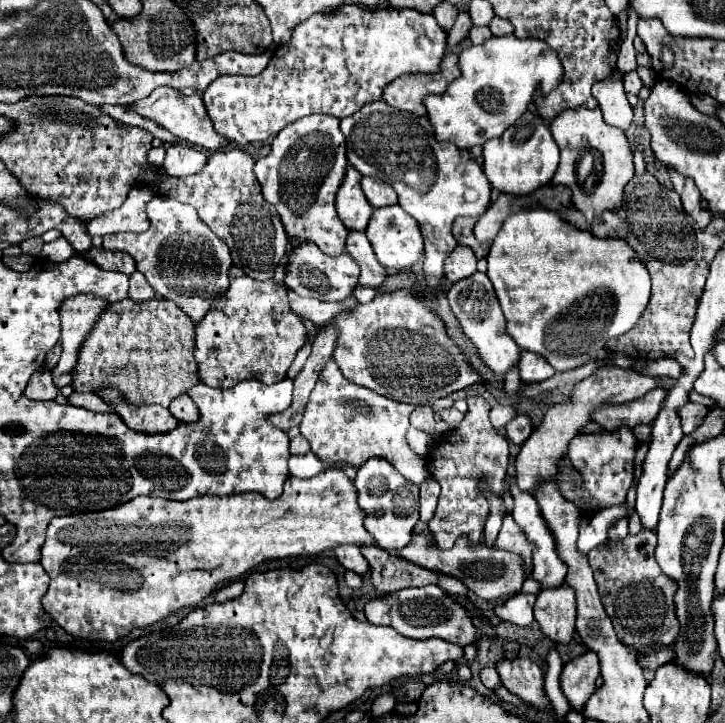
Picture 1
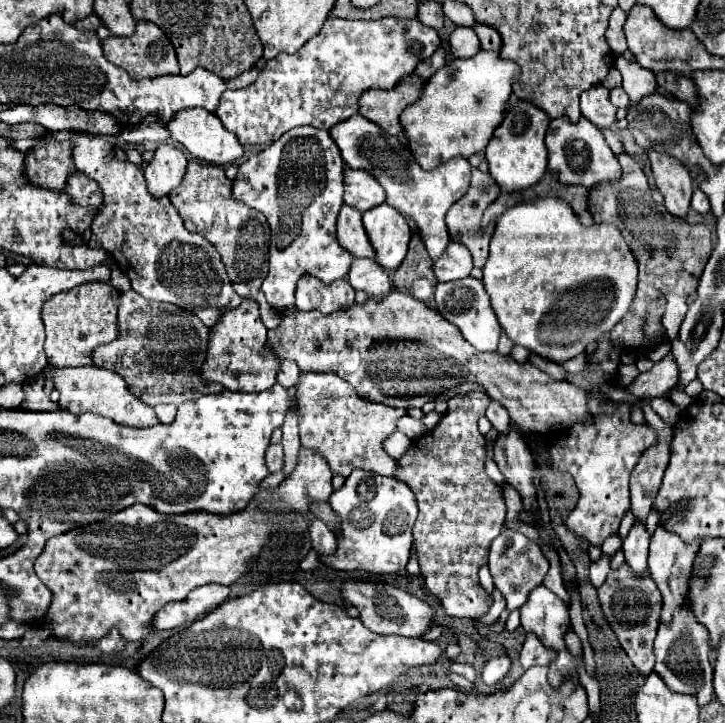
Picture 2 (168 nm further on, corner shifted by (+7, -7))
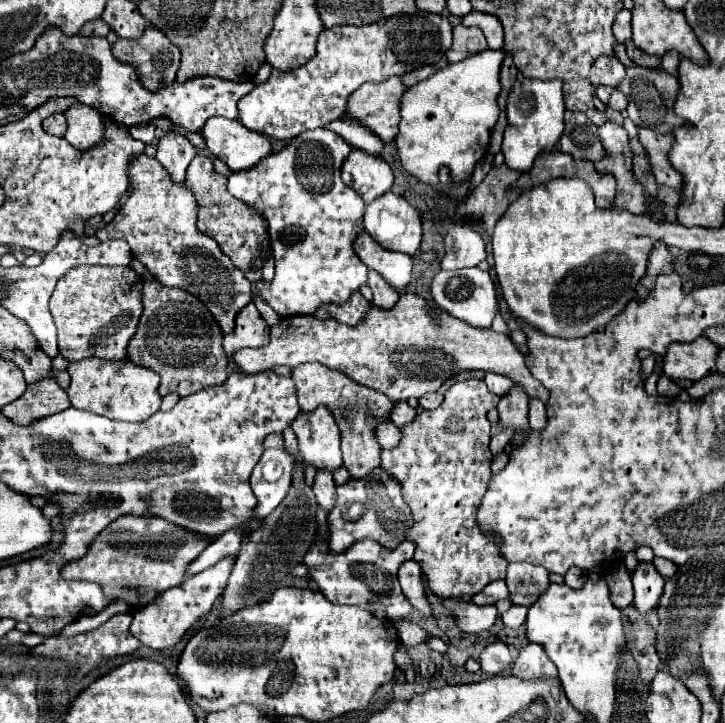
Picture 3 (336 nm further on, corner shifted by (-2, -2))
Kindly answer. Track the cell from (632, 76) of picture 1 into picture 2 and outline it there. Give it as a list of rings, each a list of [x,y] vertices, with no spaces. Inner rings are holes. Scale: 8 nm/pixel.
[[[614,88],[614,90],[610,90],[610,102],[612,102],[616,108],[628,108],[630,98],[628,98],[628,94],[626,94],[622,88]]]

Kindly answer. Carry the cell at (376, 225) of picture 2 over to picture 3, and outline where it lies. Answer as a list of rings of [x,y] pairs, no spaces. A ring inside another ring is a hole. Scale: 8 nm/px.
[[[389,191],[367,205],[365,209],[365,231],[385,249],[399,251],[405,255],[415,255],[421,243],[421,219],[419,213],[405,201],[405,197]]]

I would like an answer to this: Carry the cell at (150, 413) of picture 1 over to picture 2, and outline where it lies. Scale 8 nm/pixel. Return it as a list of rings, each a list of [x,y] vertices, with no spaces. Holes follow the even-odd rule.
[[[80,366],[80,368],[46,368],[44,376],[50,376],[54,380],[54,388],[60,392],[58,406],[70,414],[84,414],[84,412],[94,412],[100,416],[108,416],[114,422],[122,426],[132,426],[132,428],[148,428],[158,424],[156,412],[152,406],[144,404],[136,396],[128,392],[126,380],[118,376],[112,370],[106,368],[96,368],[96,366]]]

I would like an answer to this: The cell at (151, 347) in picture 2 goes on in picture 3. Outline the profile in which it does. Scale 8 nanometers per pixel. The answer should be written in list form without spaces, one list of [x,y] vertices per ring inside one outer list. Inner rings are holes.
[[[145,281],[141,291],[141,305],[143,315],[129,345],[127,357],[135,365],[147,367],[161,377],[159,395],[177,393],[187,397],[201,389],[225,383],[229,371],[227,357],[223,355],[223,331],[209,309],[199,303],[199,299],[183,289],[163,287],[157,281]],[[163,329],[167,329],[167,335],[163,335]],[[161,337],[167,337],[167,341]]]

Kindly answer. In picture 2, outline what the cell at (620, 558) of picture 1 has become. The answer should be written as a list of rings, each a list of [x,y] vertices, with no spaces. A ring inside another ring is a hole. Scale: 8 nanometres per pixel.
[[[624,564],[608,574],[606,582],[598,588],[598,600],[608,624],[618,636],[620,646],[624,648],[632,664],[638,668],[638,672],[648,676],[654,670],[652,642],[660,624],[660,608],[662,608],[662,596],[656,584],[648,574],[646,576],[630,574],[630,568]]]

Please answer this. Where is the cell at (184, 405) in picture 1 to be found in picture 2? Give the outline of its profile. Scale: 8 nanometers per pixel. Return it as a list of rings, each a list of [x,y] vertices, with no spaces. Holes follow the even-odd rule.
[[[158,404],[156,406],[156,416],[158,416],[158,420],[162,424],[170,424],[174,420],[174,416],[176,416],[176,406],[172,406],[172,404]]]

